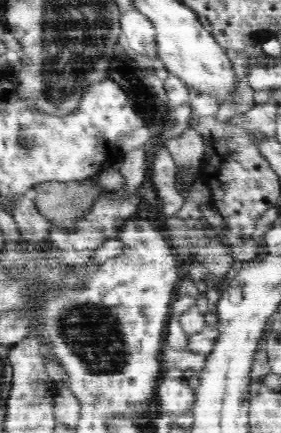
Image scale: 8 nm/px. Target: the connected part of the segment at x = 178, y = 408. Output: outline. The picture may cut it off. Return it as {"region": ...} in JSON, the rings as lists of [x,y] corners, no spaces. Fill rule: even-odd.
{"region":[[[163,377],[158,386],[159,410],[174,416],[191,411],[195,404],[195,392],[185,378]]]}

